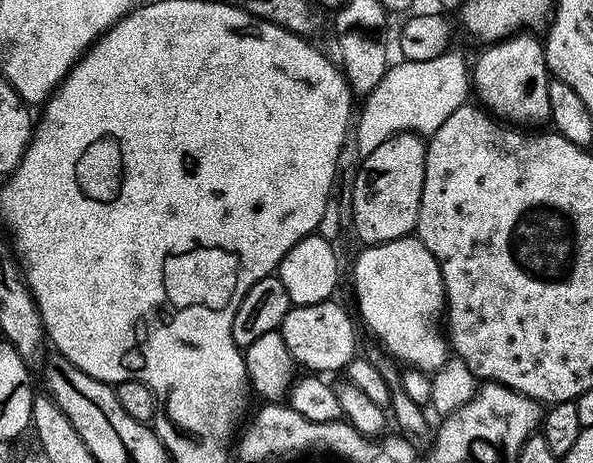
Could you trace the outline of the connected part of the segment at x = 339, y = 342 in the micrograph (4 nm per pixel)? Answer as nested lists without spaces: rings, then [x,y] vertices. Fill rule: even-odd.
[[[335,301],[292,306],[278,328],[279,335],[285,340],[285,348],[289,348],[292,360],[302,369],[304,366],[304,371],[339,370],[343,372],[357,356],[357,350],[355,350],[356,319],[353,314],[353,319],[351,319],[350,312],[341,303]]]

